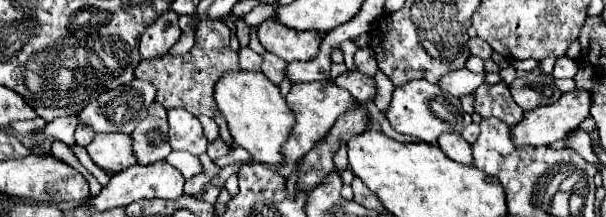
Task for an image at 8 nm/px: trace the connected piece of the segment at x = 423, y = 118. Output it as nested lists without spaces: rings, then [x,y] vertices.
[[[411,80],[405,86],[397,86],[391,98],[391,106],[387,110],[387,118],[397,132],[415,136],[417,140],[423,140],[429,144],[437,144],[443,132],[459,134],[463,132],[465,126],[473,122],[471,114],[463,112],[461,98],[443,92],[437,84],[431,84],[427,80]]]

